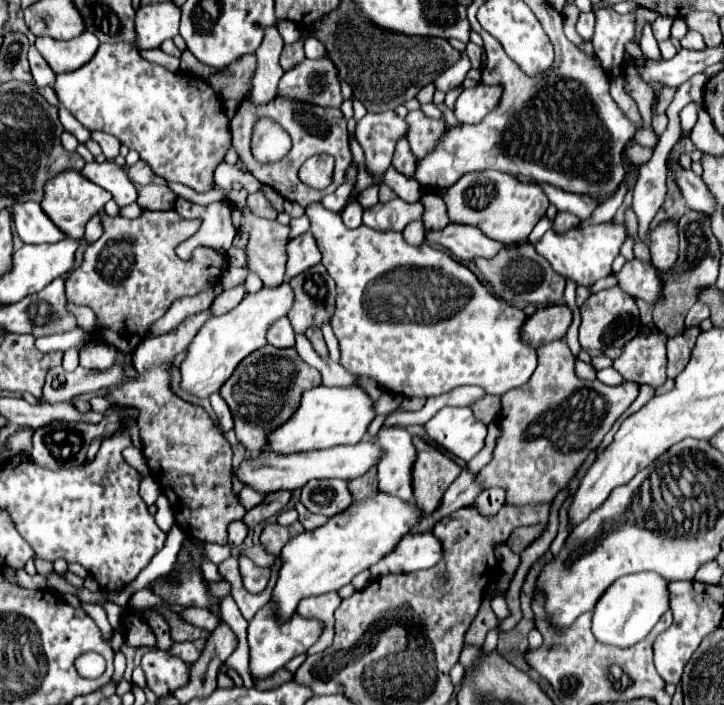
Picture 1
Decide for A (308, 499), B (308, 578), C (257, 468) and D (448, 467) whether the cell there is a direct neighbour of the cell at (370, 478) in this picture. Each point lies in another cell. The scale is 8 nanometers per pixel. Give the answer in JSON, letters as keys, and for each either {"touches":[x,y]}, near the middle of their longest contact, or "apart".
{"A":{"touches":[350,491]},"B":{"touches":[366,497]},"C":{"touches":[362,474]},"D":"apart"}

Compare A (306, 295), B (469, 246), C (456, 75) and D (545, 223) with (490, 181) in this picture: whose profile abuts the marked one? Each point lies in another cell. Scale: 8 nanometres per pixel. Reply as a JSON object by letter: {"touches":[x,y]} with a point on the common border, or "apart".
{"A":"apart","B":{"touches":[480,231]},"C":"apart","D":{"touches":[534,227]}}

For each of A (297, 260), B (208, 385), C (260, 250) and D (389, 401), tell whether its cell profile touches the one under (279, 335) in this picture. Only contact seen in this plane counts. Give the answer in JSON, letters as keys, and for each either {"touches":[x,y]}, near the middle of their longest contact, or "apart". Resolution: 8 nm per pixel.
{"A":"apart","B":{"touches":[271,325]},"C":"apart","D":"apart"}

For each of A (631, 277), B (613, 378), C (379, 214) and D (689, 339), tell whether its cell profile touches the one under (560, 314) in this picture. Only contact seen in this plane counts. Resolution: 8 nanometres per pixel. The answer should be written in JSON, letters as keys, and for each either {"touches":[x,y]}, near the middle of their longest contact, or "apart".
{"A":"apart","B":"apart","C":"apart","D":"apart"}

